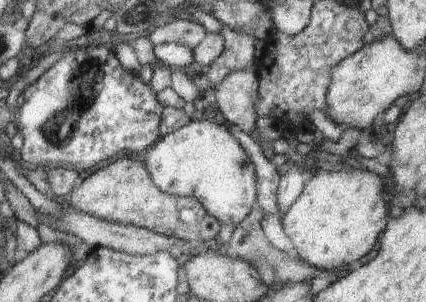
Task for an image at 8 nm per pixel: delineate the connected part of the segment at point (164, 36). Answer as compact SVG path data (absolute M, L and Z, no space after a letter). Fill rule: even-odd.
M176 19L174 22L156 28L147 39L157 44L176 43L194 50L203 41L206 30L200 22Z

